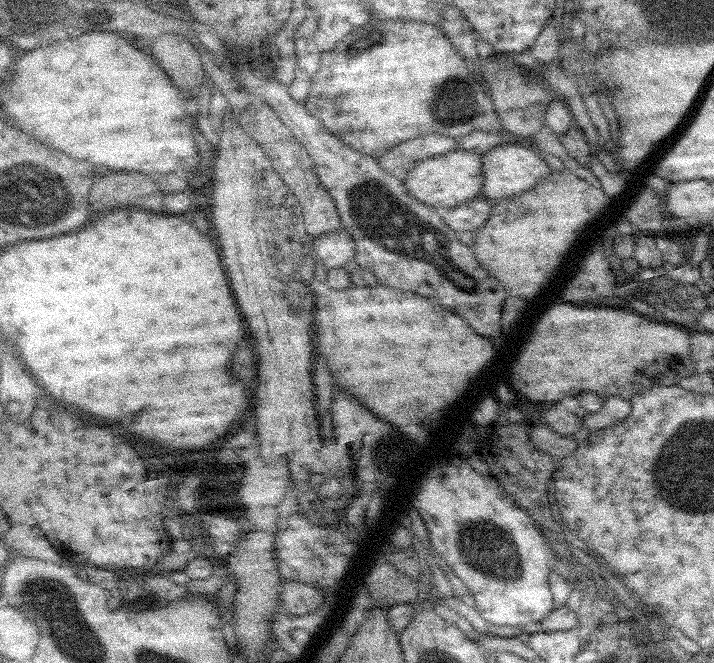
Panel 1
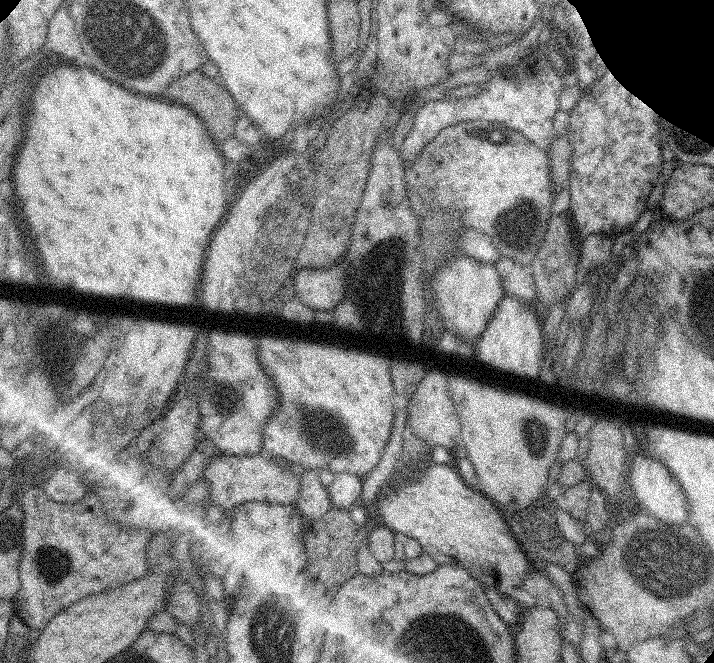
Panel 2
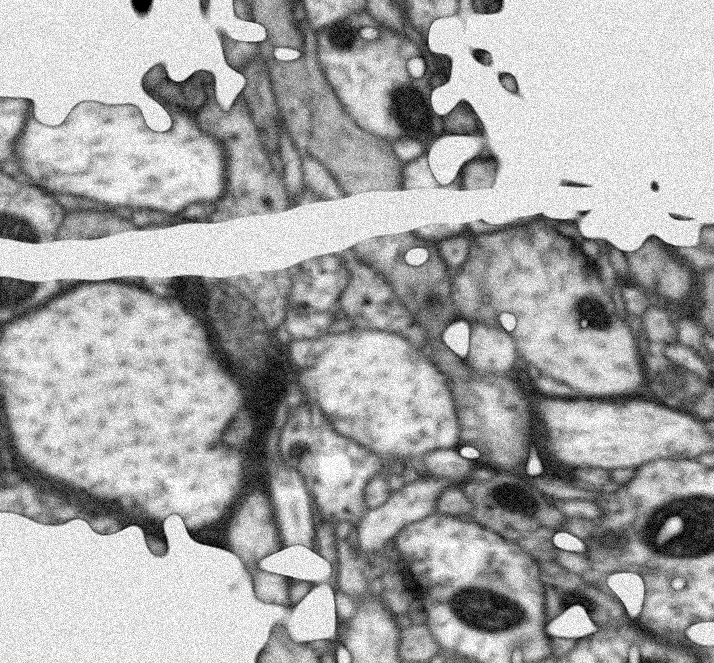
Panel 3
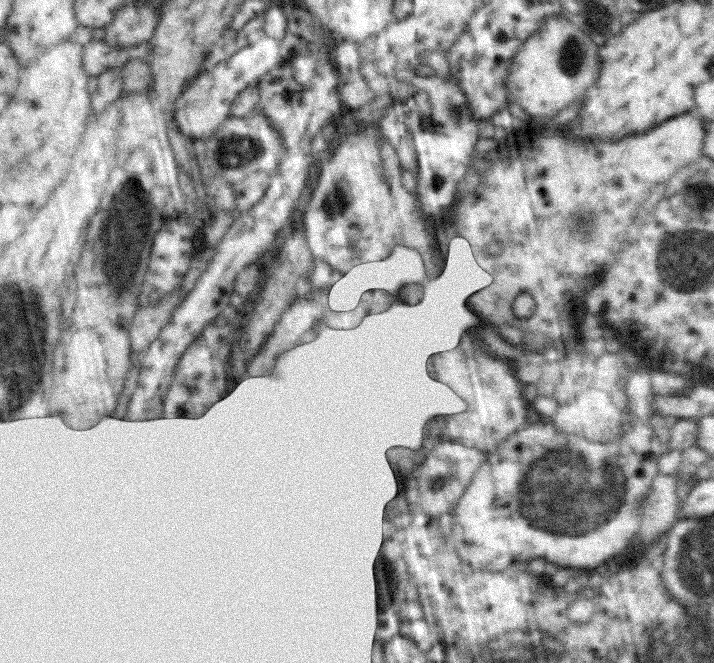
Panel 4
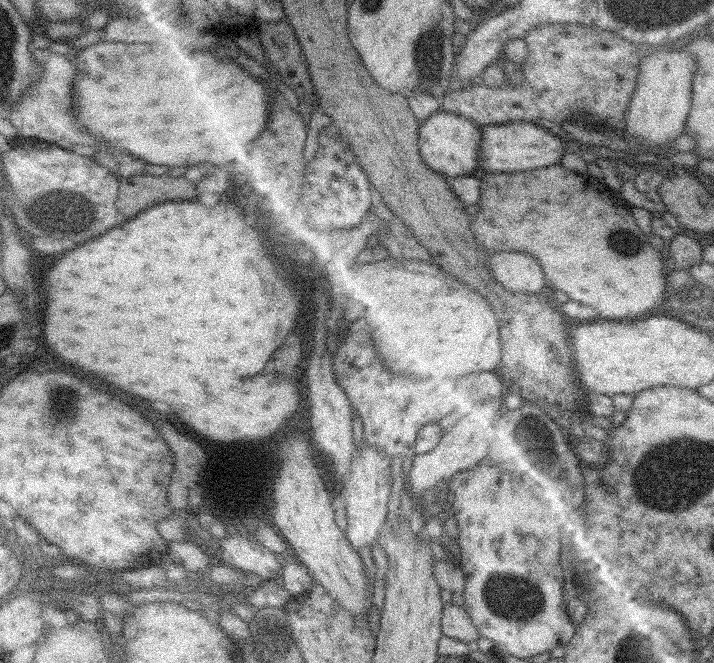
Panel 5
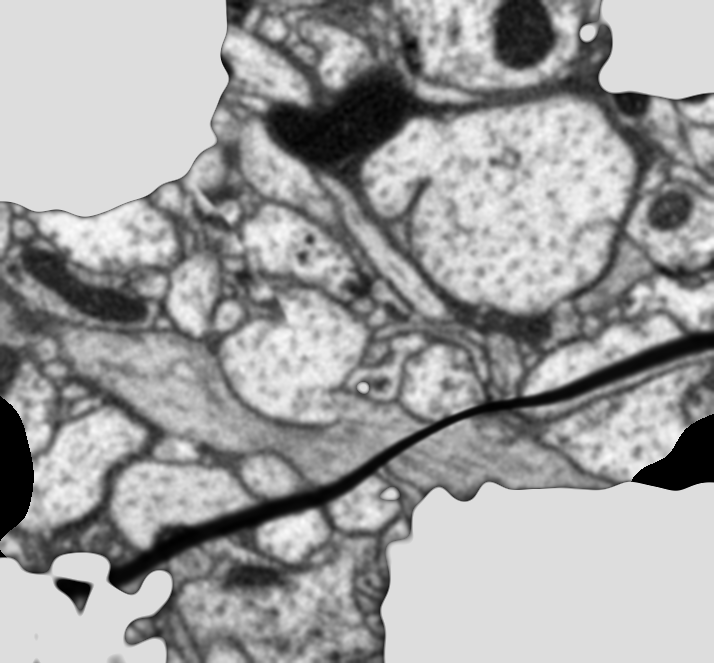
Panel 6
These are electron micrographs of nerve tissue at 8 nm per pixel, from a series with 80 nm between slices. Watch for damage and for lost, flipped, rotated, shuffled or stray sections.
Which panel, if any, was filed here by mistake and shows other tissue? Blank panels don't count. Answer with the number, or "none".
4

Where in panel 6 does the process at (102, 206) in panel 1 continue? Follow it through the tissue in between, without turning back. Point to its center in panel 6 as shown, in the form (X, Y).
(629, 264)

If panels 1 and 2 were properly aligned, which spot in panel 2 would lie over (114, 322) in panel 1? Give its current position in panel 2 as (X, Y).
(104, 186)

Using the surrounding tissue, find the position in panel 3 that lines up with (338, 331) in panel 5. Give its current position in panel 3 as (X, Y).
(295, 408)

